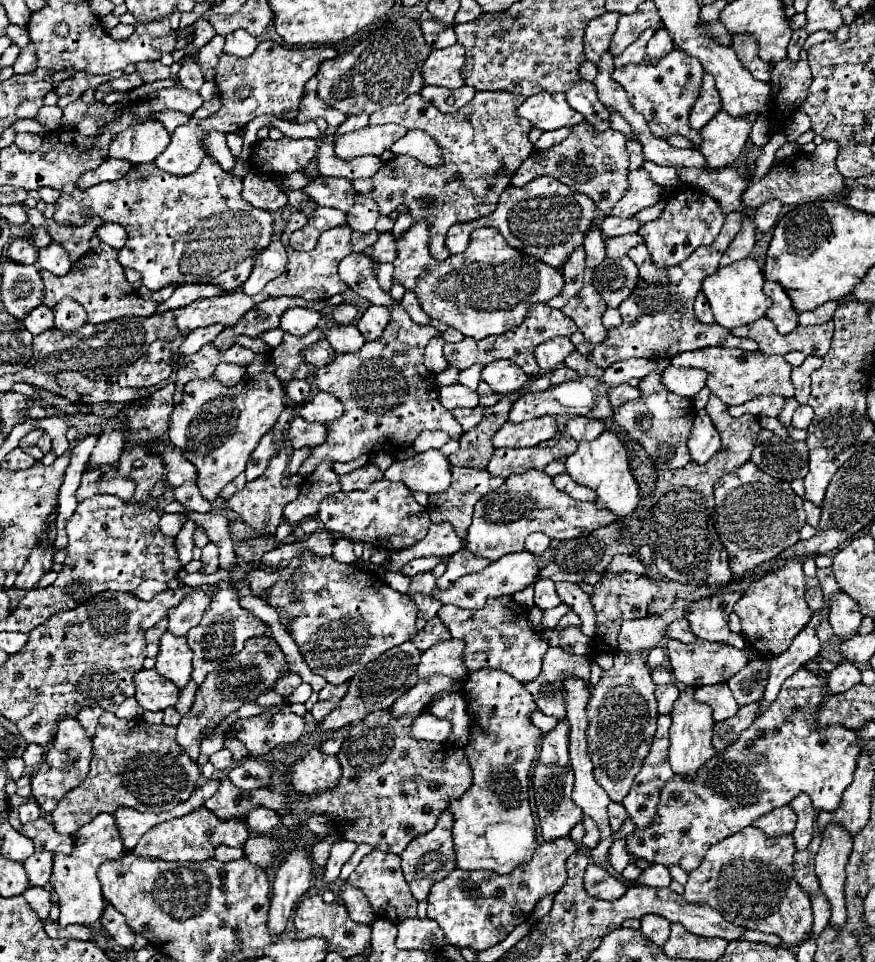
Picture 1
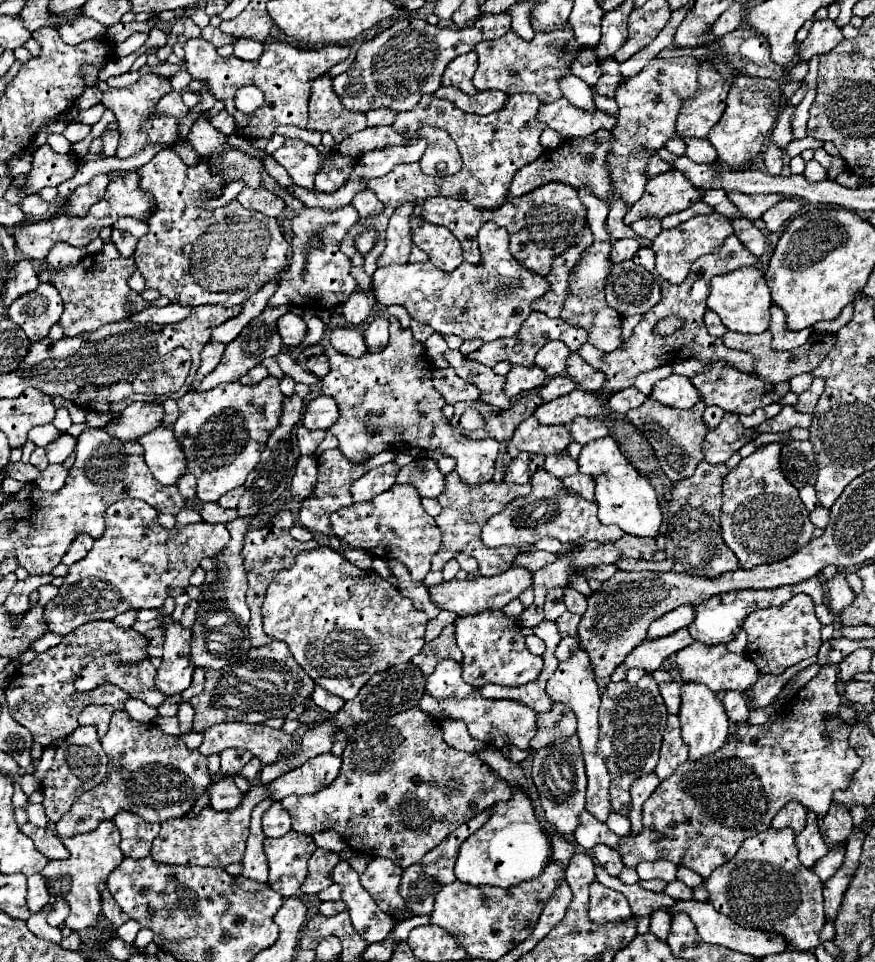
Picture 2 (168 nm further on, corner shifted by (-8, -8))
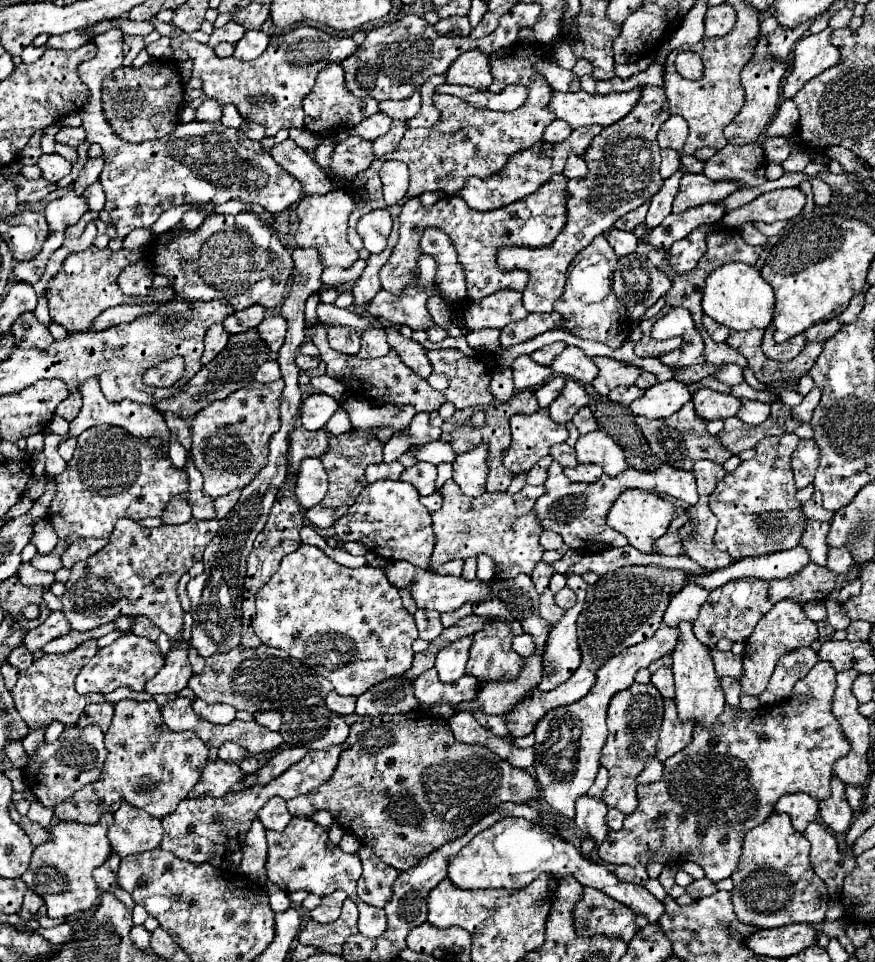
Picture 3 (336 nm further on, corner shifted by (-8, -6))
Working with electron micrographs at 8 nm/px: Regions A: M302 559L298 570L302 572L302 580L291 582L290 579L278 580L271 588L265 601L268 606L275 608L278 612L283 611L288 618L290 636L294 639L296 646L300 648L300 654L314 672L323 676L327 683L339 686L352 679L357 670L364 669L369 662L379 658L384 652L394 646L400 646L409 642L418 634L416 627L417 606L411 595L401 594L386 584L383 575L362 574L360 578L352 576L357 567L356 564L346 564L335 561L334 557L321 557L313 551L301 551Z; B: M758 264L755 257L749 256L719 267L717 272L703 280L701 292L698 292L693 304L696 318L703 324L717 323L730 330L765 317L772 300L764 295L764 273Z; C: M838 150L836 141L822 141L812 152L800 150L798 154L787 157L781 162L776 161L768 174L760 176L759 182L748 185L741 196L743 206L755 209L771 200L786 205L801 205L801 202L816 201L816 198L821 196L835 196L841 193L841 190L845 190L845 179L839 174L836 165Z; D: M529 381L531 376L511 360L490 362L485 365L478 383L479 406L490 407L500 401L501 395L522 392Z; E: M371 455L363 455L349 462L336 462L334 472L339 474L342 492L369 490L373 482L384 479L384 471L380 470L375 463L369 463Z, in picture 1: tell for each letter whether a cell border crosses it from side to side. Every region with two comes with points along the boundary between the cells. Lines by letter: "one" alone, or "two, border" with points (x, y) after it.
A: one
B: two, border (701, 290), (709, 304), (715, 322)
C: one
D: two, border (480, 379), (495, 393), (500, 395)
E: two, border (368, 463), (366, 462), (356, 469), (339, 476)

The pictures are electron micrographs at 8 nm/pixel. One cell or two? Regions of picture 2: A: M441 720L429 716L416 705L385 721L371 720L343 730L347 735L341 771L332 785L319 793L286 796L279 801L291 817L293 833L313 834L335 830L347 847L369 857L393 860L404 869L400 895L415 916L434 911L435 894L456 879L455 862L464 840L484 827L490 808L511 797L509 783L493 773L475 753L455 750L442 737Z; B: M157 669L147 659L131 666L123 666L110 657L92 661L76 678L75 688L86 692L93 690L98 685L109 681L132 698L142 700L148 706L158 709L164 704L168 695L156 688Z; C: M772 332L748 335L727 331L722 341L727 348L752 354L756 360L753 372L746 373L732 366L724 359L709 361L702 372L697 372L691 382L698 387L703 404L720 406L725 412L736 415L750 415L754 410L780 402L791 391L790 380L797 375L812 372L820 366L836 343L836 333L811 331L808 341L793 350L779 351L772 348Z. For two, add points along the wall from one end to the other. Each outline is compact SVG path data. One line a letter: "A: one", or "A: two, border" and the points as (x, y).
A: two, border (489, 810), (484, 810), (474, 817), (463, 821), (418, 861), (411, 863), (404, 869)
B: one
C: two, border (752, 372), (769, 381), (789, 381)

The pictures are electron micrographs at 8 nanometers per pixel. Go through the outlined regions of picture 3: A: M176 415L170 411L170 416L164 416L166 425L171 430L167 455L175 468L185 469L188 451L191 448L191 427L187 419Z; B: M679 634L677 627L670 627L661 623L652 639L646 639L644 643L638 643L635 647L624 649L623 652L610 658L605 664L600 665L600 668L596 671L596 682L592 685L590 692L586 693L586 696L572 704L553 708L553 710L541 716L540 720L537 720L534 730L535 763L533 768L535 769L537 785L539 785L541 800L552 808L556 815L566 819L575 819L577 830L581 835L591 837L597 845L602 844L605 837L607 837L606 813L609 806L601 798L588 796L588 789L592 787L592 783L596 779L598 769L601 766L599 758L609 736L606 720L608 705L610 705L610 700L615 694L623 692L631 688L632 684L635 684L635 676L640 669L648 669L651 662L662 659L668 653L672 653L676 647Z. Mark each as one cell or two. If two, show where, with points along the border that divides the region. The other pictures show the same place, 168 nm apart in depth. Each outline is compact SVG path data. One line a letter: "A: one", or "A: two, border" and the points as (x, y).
A: two, border (171, 433), (176, 436), (187, 452)
B: two, border (587, 793), (581, 795), (574, 802), (575, 818)

